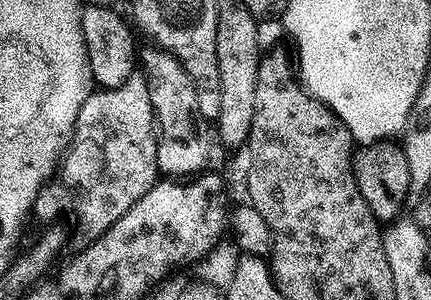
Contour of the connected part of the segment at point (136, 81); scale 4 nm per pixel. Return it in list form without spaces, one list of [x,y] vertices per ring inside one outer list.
[[[136,74],[116,88],[92,91],[90,98],[81,106],[81,114],[77,114],[75,133],[57,169],[57,181],[67,191],[67,200],[79,215],[80,226],[87,231],[86,239],[93,241],[105,234],[105,230],[109,230],[109,226],[113,226],[113,222],[117,222],[125,210],[133,207],[160,176],[157,166],[157,125],[147,89],[147,77]]]

